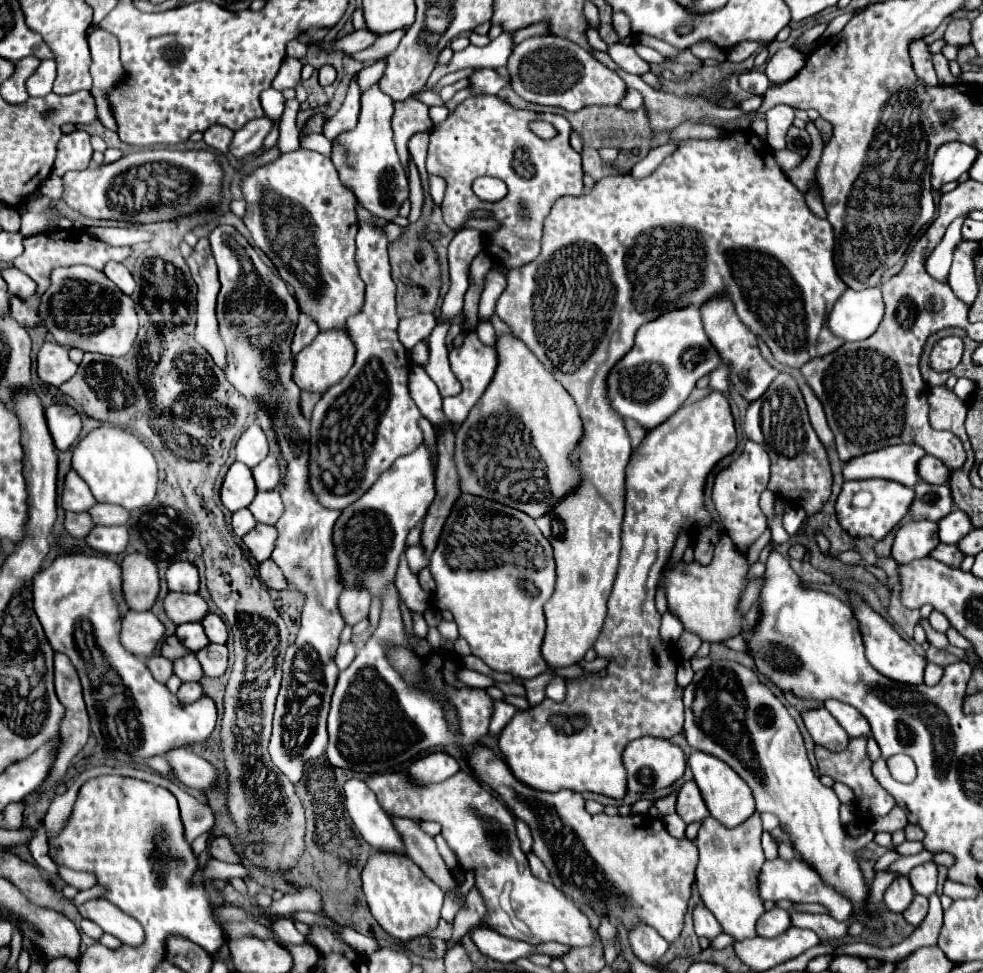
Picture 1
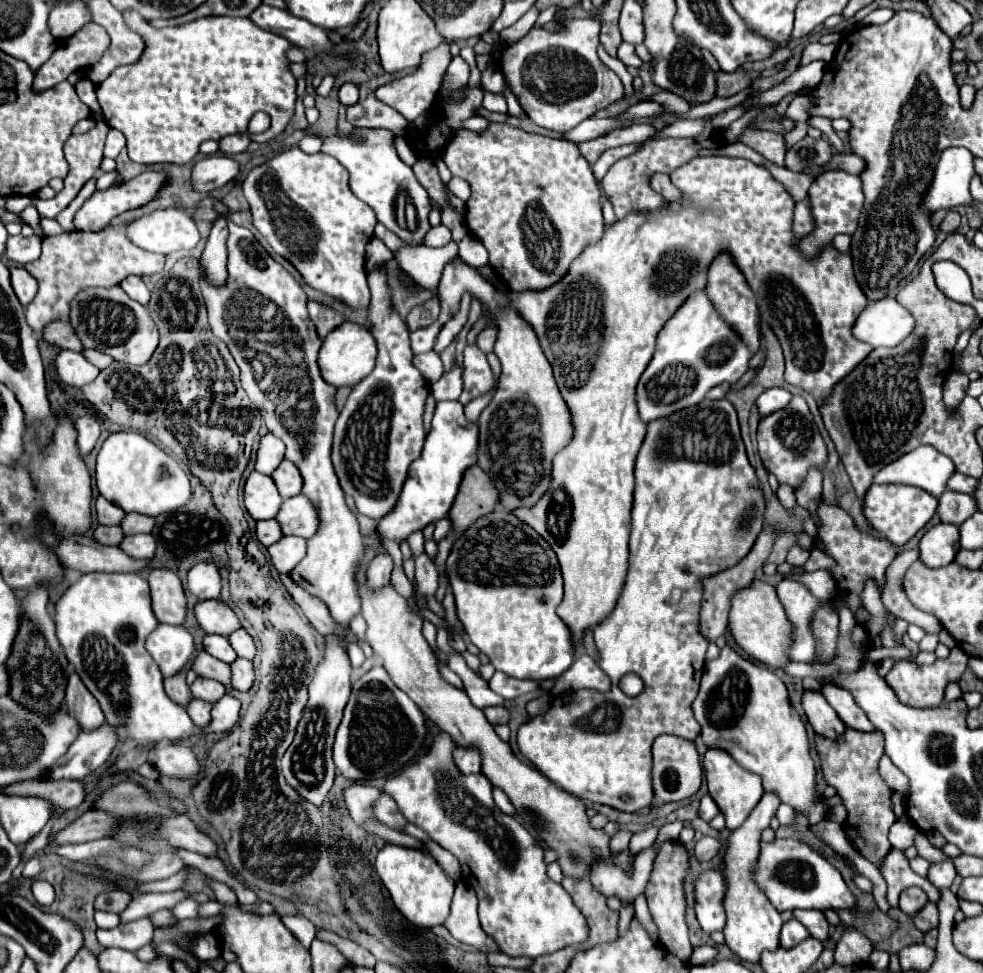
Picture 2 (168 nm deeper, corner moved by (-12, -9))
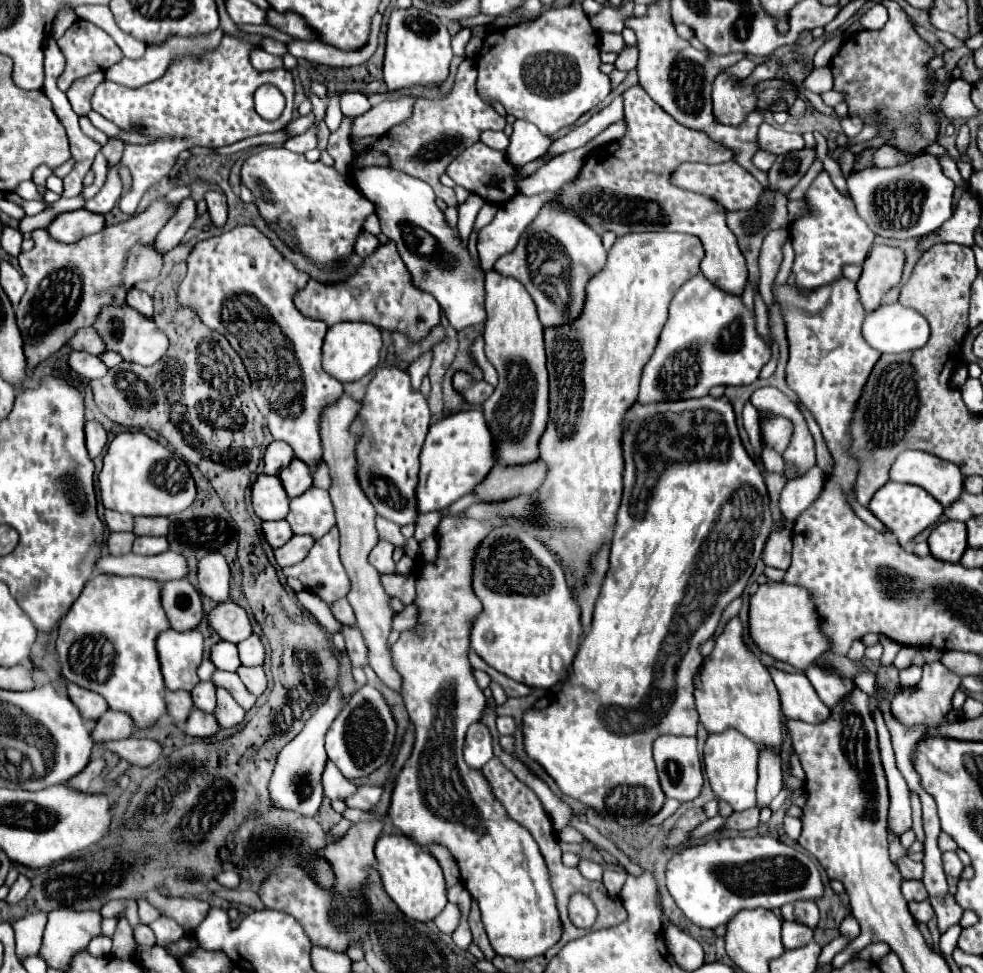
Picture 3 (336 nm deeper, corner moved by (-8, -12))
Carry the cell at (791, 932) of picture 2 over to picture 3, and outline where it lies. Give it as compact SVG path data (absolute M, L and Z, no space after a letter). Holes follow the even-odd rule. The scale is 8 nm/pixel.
M783 922L783 946L799 948L813 940L813 930L799 922Z

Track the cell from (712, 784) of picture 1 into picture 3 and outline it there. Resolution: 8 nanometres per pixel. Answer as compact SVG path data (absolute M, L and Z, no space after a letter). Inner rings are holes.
M727 728L719 734L709 734L705 742L705 772L717 798L729 802L735 812L747 810L757 804L755 784L757 784L757 746L739 734L735 728Z

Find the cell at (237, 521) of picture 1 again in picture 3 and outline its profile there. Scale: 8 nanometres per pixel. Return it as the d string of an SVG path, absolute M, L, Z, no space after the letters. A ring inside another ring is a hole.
M275 520L275 522L263 522L263 534L271 548L279 548L289 542L293 536L293 530L287 520Z

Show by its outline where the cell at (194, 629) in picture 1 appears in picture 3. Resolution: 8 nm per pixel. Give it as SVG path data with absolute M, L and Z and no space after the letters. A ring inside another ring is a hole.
M231 642L215 644L211 650L211 660L219 670L227 670L227 672L237 672L237 668L241 666L237 644Z

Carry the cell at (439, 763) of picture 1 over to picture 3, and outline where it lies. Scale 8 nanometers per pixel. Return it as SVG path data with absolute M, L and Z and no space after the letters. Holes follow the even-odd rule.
M475 722L467 730L465 738L465 760L471 768L481 770L493 758L493 736L483 722Z

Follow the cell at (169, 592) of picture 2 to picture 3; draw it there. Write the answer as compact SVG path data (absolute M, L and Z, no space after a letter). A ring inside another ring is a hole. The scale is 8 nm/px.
M171 580L163 584L163 608L171 622L171 628L179 632L195 630L205 612L203 612L203 598L195 586L187 580Z

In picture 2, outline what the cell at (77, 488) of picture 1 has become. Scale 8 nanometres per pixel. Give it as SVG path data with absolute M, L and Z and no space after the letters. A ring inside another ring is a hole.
M97 497L95 501L95 511L97 511L97 521L99 525L119 525L119 521L125 517L125 511L113 503L109 503L105 497Z

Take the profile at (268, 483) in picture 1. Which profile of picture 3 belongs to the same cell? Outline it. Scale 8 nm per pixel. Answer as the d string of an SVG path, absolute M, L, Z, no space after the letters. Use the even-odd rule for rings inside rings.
M293 460L289 468L285 468L281 474L279 474L283 486L287 488L287 494L291 498L295 496L301 496L305 490L311 488L311 470L307 464L303 464L301 460Z

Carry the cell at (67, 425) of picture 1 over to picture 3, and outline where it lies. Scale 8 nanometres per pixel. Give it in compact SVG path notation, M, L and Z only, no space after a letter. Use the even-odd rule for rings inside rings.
M87 422L85 424L85 436L87 436L87 450L91 458L97 458L105 444L107 444L107 432L99 422Z

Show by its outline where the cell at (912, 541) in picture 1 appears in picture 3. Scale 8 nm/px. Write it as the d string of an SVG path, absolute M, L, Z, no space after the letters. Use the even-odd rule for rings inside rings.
M945 520L929 536L931 554L945 562L959 562L967 550L967 528L963 522Z

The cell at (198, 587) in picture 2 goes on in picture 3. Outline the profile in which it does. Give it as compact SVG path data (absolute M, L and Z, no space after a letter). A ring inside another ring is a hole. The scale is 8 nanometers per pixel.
M211 552L199 562L199 590L215 602L225 602L229 598L231 570L223 554Z

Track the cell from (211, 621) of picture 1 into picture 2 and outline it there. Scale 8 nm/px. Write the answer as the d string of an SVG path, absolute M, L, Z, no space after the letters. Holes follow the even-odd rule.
M245 629L233 631L227 639L229 639L231 647L235 649L237 657L245 657L245 659L253 659L253 657L255 657L255 643L253 643L253 639L247 635Z

